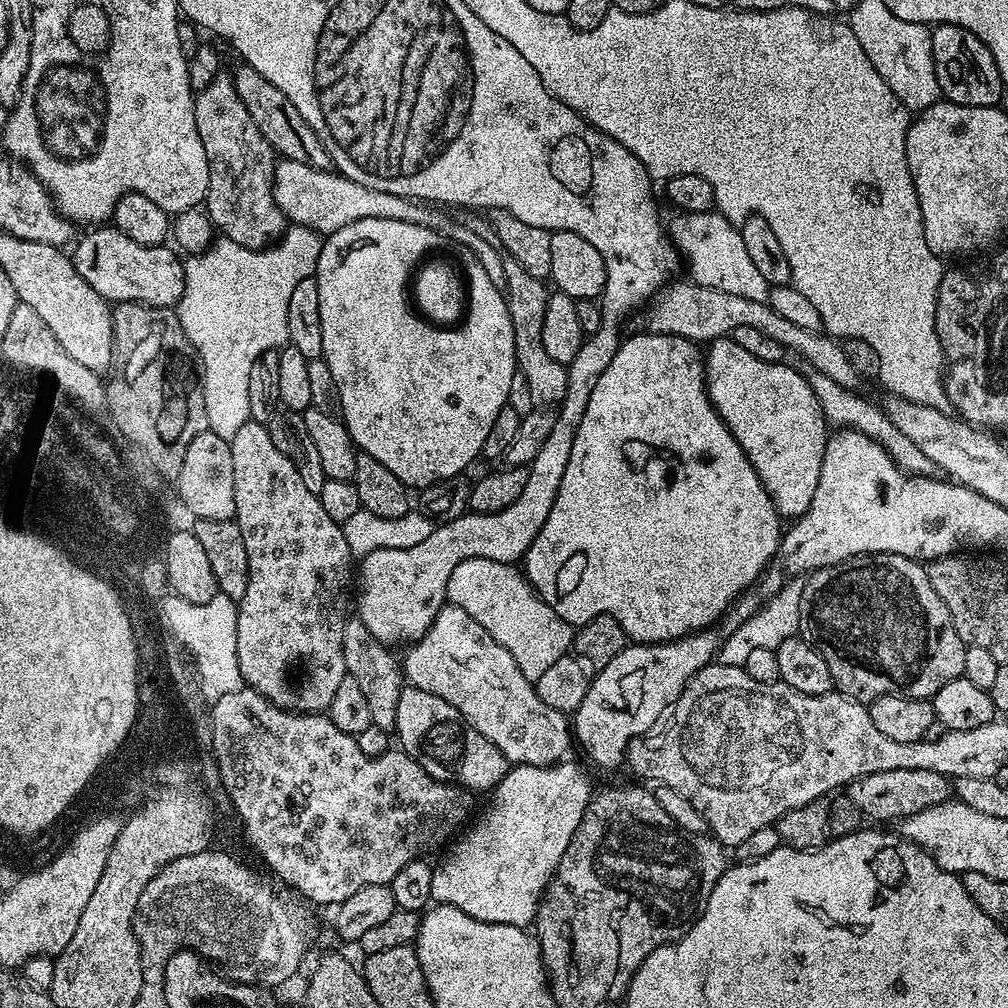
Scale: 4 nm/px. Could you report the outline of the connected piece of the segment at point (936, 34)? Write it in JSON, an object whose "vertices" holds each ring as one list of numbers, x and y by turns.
{"vertices":[[938,24,932,28,932,53,934,54,934,74,938,74,938,86,943,99,949,104,962,106,982,106,995,109,1000,95,1006,92,1006,85,998,74,994,54,962,26]]}

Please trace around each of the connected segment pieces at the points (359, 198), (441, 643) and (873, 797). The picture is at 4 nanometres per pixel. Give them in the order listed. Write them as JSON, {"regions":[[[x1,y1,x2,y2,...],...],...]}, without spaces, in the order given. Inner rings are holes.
{"regions":[[[281,159,276,165,276,175,272,177,272,197,276,200,278,210,282,210,285,221,301,224,321,234,337,232,342,230,342,226,358,222,362,218,394,218,396,222,414,222,427,228,435,228,436,231,445,233,448,239,469,248,474,258,478,258,482,270,490,274,490,282,494,282,494,286,501,290,506,286,505,253,492,240,478,238,478,234,474,234,474,230,466,230,462,222,451,224,440,213,443,211,413,202,407,196,370,190,370,186,362,186,335,170,311,168,302,162]],[[445,603,440,613,434,618,434,622,426,630,426,634,419,640,407,645,408,653,402,656,402,671,404,679,409,685,418,690,426,690,454,706,458,710,461,720,465,724,472,724,478,734,482,734,508,760,509,765,529,764,546,768,563,761,568,752,568,747,573,747,574,732,570,727,567,715,558,710,553,710,538,698,533,681,528,680,518,670,518,662,510,658,510,650,498,646,466,610,458,606]],[[882,770,853,780,847,785,846,795,869,821,899,822,905,816,918,814,918,810,943,804,950,796,950,780,935,770]]]}

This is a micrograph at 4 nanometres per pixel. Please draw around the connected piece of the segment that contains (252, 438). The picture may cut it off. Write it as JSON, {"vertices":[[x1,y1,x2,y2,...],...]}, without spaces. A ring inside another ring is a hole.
{"vertices":[[248,419,248,421,238,429,238,434,234,434,234,438,230,441,230,454,234,458,234,506,236,507,236,515,234,517,238,530,242,530,242,542,246,546,246,566,248,567,248,581,246,582,246,594,242,594,242,598,238,601,237,607,237,658,238,668,241,670,241,678,243,683,249,688,253,688,258,694,262,694,267,698,271,704,278,706,279,708,285,708,287,712,315,712,317,714,327,713,330,706,331,699,334,698,335,691,338,690,338,686,342,683,342,678,346,674,344,671,344,655,342,654,342,630,344,629,344,621,346,619,346,613,350,608,350,588,348,592,348,579,353,579,354,576,354,557,350,546,346,546,346,538,344,537,344,530,341,525,334,522,334,518,330,518,330,514,326,514,326,510,322,510,322,502,320,501,317,493,306,490,306,486,302,483,302,478,298,478,298,470,294,470,294,462,290,462,290,458,286,458,286,454,282,450,278,450,278,446,274,446,274,442,270,438,268,428,265,425,259,424,254,419]]}

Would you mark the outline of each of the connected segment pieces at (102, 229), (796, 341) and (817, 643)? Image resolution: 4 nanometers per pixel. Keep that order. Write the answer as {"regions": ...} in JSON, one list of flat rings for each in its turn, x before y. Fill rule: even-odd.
{"regions":[[[96,226,85,232,88,233,81,240,79,237,71,249,72,264,78,274,98,290,103,300,113,305,138,302,170,309,180,303,184,289,184,260,175,251,172,253,168,246,138,245,115,226]],[[693,282,686,284,669,283,651,301,648,312,647,331,661,336,675,336,682,340,693,342,711,342,720,340,724,336,731,336,738,326,751,326,757,328,761,334,774,338,789,353,797,352,798,355,808,360,807,365,826,374,828,378,838,382,838,386,859,389,862,378,850,366,846,359,843,343,833,338,828,332,821,330,802,330,802,326,794,326,782,314,774,314,774,310,767,303,750,301,747,298,726,294,723,290,711,289,710,286,702,286]],[[873,552,870,556,855,556,852,560,843,560,840,564,826,566,811,573,804,580,798,635,807,644,813,644,818,650,818,654,822,654,822,658,826,658,826,666,830,666,835,691,839,692,841,696,849,696,852,700,859,700,865,706,883,696,905,696,906,698,927,700,938,690,942,690,942,686,946,686,946,682,961,679,966,666,966,654,964,653,966,645,962,642,962,638,958,638,958,630,954,630,950,610,946,610,945,602,930,584,930,578,927,577,927,567,921,561,911,560,889,552]]]}

